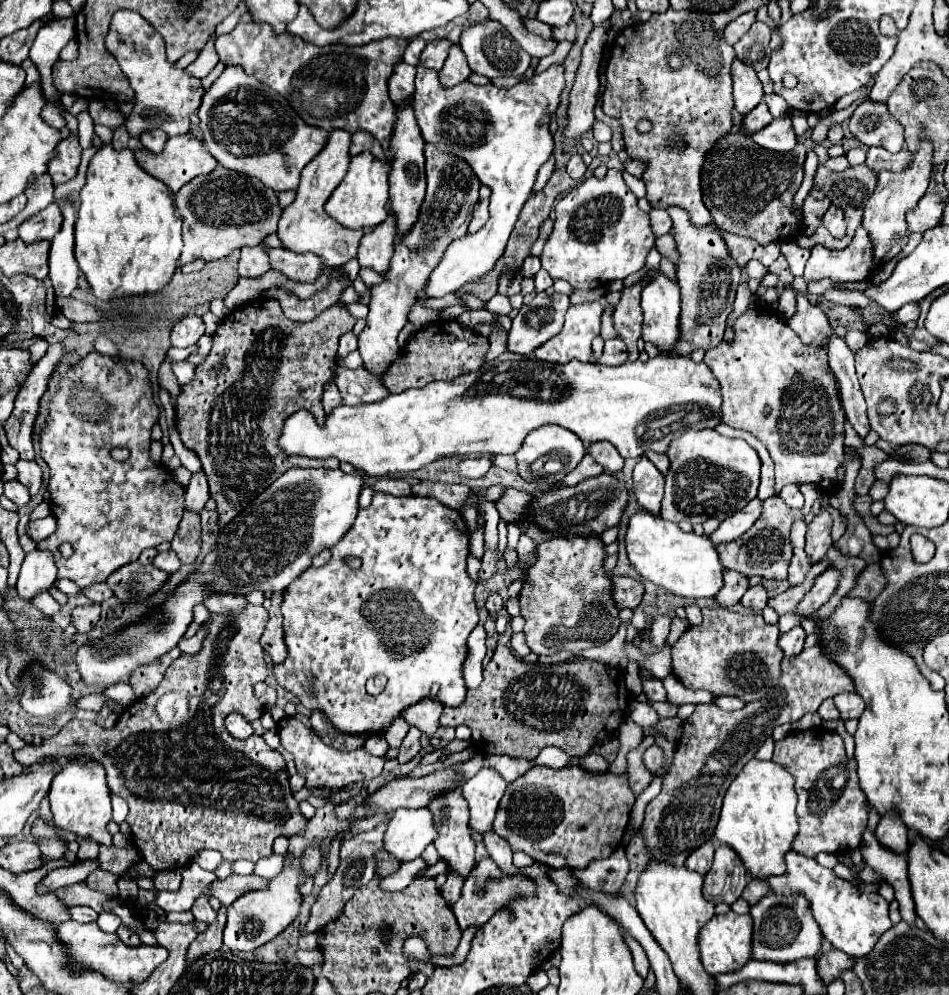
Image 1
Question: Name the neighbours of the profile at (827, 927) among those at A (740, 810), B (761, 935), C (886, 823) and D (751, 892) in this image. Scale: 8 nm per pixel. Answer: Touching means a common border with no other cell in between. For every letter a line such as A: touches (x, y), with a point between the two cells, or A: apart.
A: touches (785, 866)
B: touches (808, 907)
C: apart
D: touches (766, 883)

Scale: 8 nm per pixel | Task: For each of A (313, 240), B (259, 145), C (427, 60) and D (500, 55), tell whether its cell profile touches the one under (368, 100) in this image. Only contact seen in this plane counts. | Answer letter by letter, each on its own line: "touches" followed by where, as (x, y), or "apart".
A: touches (342, 129)
B: touches (281, 96)
C: apart
D: apart

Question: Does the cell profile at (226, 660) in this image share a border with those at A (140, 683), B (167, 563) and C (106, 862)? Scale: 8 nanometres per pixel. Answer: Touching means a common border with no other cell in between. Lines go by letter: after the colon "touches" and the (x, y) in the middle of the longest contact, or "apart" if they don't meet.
A: touches (162, 678)
B: apart
C: touches (136, 849)

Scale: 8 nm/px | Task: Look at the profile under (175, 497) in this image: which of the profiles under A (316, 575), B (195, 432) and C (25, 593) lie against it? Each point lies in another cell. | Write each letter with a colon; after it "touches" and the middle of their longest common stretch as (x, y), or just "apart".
A: apart
B: apart
C: touches (52, 559)

